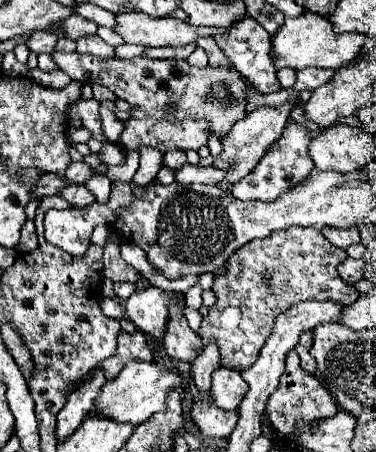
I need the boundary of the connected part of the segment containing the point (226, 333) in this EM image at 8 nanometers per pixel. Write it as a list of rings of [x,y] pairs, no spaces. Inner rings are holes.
[[[289,227],[283,231],[275,231],[275,235],[269,235],[267,239],[255,239],[253,243],[243,245],[227,261],[227,275],[215,277],[213,291],[217,293],[217,303],[209,307],[209,313],[203,317],[199,329],[203,343],[215,341],[219,345],[223,367],[231,367],[237,371],[251,367],[259,357],[263,343],[271,335],[279,313],[303,301],[337,301],[341,305],[349,305],[359,297],[357,287],[345,283],[337,273],[337,265],[345,259],[347,253],[329,243],[317,227]]]

